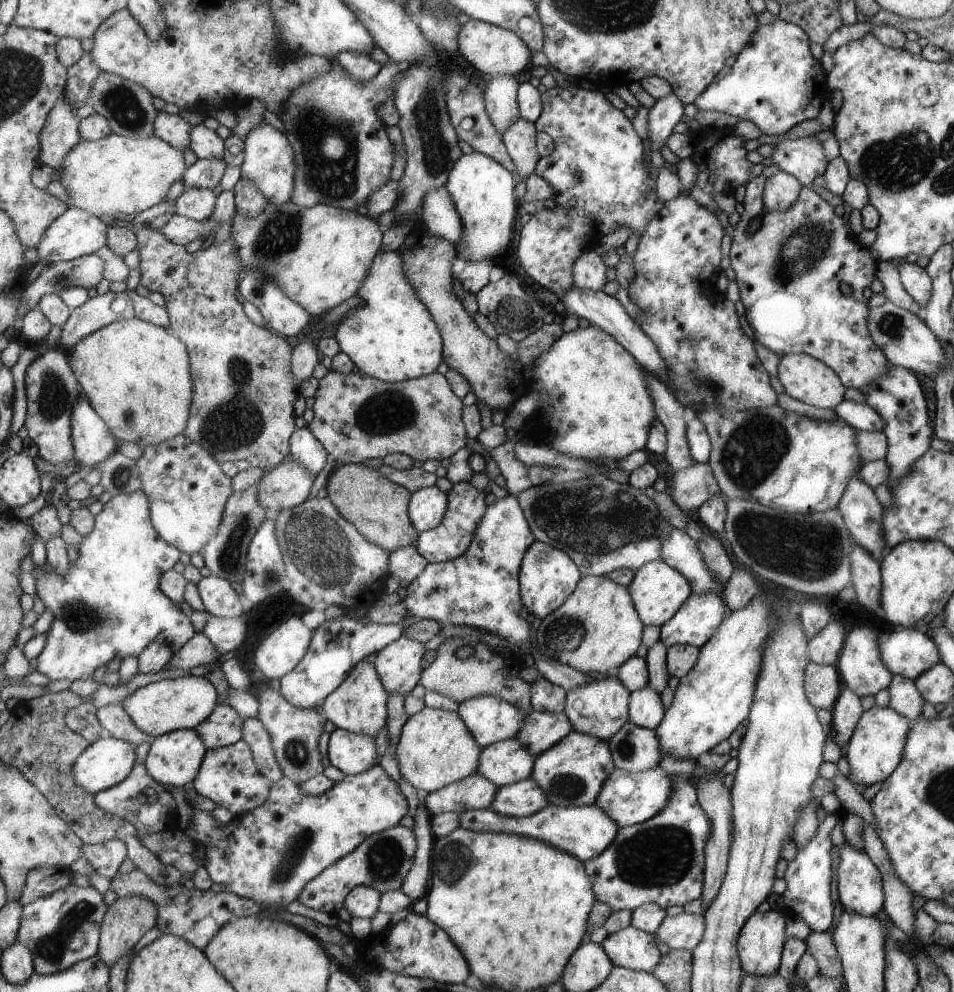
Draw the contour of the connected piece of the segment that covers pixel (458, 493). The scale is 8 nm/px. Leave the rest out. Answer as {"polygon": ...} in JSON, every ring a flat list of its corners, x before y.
{"polygon":[[461,481,452,487,448,493,448,511,445,513,443,522,435,528,420,533,416,542,419,552,430,563,447,562,459,558,465,554,465,549,473,540,475,528,479,527,485,511,488,510,483,502,483,490,475,490,469,481]]}

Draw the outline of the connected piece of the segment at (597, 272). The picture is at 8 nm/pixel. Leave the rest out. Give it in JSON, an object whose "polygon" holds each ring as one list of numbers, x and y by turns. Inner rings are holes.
{"polygon":[[591,250,583,251,572,266,572,284,580,289,593,292,601,291,601,286,607,282,603,260]]}

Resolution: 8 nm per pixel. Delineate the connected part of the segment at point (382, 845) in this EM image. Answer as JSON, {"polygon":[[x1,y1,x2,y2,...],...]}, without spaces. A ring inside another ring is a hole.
{"polygon":[[398,824,365,839,359,848,326,868,317,878,307,884,299,895,299,902,309,908,337,915,343,910,349,893,359,885,371,885,382,893,401,889,407,875,412,871,418,840,413,829]]}

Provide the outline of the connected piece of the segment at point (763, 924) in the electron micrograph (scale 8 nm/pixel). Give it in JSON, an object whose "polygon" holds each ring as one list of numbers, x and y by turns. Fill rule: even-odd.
{"polygon":[[768,909,767,911,753,912,747,922,740,928,739,938,736,940,736,948,739,951,740,967,747,975,769,976,775,974,779,966,779,954,783,948,783,940,786,916,781,911]]}

